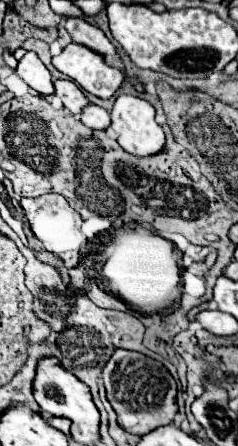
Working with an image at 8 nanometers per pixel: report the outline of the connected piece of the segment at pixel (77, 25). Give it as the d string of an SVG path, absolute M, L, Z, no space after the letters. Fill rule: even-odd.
M65 17L63 27L67 29L67 33L71 35L71 39L75 43L83 43L83 45L91 47L93 51L105 55L109 65L117 65L119 69L123 69L123 63L119 61L119 57L115 53L115 47L109 43L105 33L97 25L91 25L81 17ZM113 61L117 61L117 63L113 63Z

